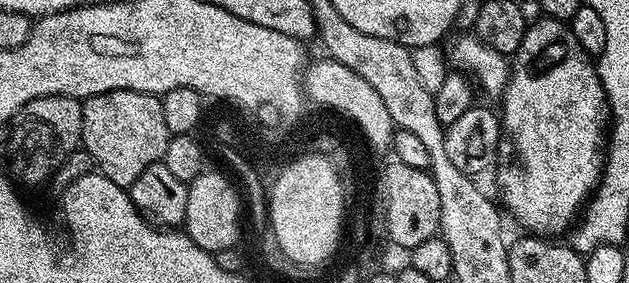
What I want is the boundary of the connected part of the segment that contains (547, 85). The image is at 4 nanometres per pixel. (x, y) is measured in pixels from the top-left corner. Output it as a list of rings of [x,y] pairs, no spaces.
[[[539,18],[540,20],[536,20],[527,25],[524,30],[524,37],[522,38],[522,46],[518,46],[518,50],[514,54],[514,59],[511,61],[510,64],[510,71],[508,74],[508,84],[503,90],[502,99],[499,101],[500,108],[498,107],[498,115],[500,117],[500,151],[498,153],[498,167],[495,169],[496,172],[496,184],[500,187],[500,196],[499,199],[502,201],[504,199],[503,207],[506,209],[508,207],[508,212],[510,215],[513,216],[514,219],[517,220],[518,223],[521,224],[521,229],[527,230],[529,233],[535,234],[537,236],[542,236],[545,238],[556,238],[559,237],[561,234],[559,232],[567,233],[569,231],[570,225],[577,219],[578,213],[583,209],[584,205],[588,203],[590,197],[595,193],[597,184],[600,183],[600,173],[604,167],[604,161],[606,159],[606,152],[605,152],[605,144],[606,144],[606,124],[604,128],[604,119],[609,119],[610,116],[610,109],[608,107],[608,99],[606,98],[606,94],[604,93],[604,87],[602,86],[602,82],[600,81],[600,74],[597,68],[597,65],[594,63],[593,57],[588,55],[586,50],[582,50],[582,46],[578,46],[578,38],[574,38],[574,34],[572,33],[571,27],[565,21],[562,20],[554,20],[551,18]]]

